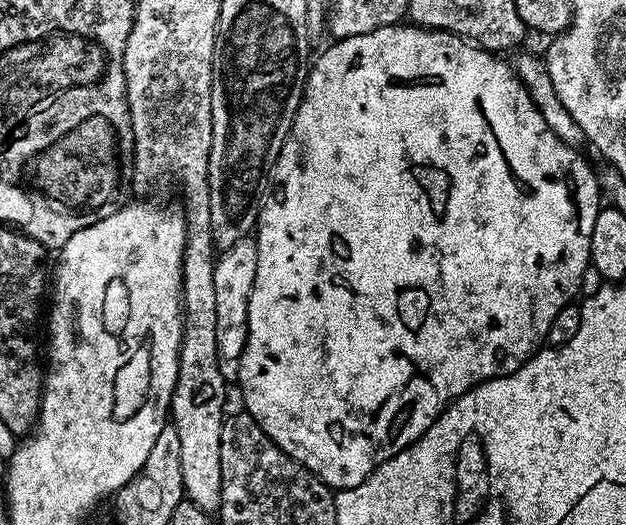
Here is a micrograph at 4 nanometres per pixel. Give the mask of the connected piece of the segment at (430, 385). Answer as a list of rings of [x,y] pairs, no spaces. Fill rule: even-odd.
[[[402,22],[402,23],[400,23],[400,24],[392,24],[392,25],[391,25],[391,26],[383,26],[383,27],[382,27],[382,28],[380,28],[380,29],[379,29],[379,30],[371,30],[371,34],[355,34],[355,38],[343,38],[343,39],[342,39],[342,40],[338,40],[338,41],[336,41],[336,42],[333,42],[333,43],[330,43],[330,45],[331,45],[331,46],[330,46],[330,48],[329,48],[329,49],[327,49],[327,50],[326,50],[326,52],[325,52],[325,53],[323,53],[323,54],[322,54],[322,56],[321,56],[321,57],[319,57],[319,58],[318,58],[318,60],[317,60],[317,57],[316,57],[316,60],[315,60],[315,63],[314,63],[314,64],[313,64],[313,65],[312,65],[312,67],[310,67],[310,69],[309,69],[309,79],[308,79],[308,80],[306,80],[306,82],[305,82],[305,93],[303,93],[303,95],[302,95],[302,96],[301,96],[301,105],[300,105],[300,106],[299,106],[299,110],[298,110],[298,111],[297,111],[297,113],[296,113],[296,114],[295,114],[295,118],[294,118],[294,119],[293,119],[293,125],[292,125],[292,126],[291,126],[291,130],[290,130],[290,131],[289,131],[289,137],[287,137],[287,138],[286,138],[286,140],[285,140],[285,144],[284,144],[284,145],[283,145],[283,147],[282,147],[282,148],[281,148],[281,153],[280,153],[280,154],[279,154],[279,158],[278,158],[278,159],[277,159],[277,160],[276,160],[276,161],[275,161],[275,162],[274,162],[274,163],[273,163],[273,170],[272,170],[272,173],[271,173],[271,180],[272,180],[272,184],[271,184],[271,187],[270,187],[270,188],[269,188],[269,189],[268,189],[268,192],[267,192],[267,195],[266,195],[266,197],[265,197],[265,199],[264,199],[264,201],[263,201],[263,203],[262,203],[262,206],[261,206],[261,212],[260,212],[260,214],[258,214],[258,215],[257,215],[257,226],[256,226],[256,229],[255,229],[255,239],[256,239],[256,242],[257,242],[257,253],[258,253],[258,254],[259,254],[259,266],[258,266],[258,267],[257,267],[257,269],[256,269],[256,270],[255,270],[255,286],[251,286],[251,298],[250,298],[250,299],[249,299],[249,337],[248,337],[248,338],[247,338],[247,346],[246,346],[246,347],[245,347],[245,349],[244,349],[244,350],[243,350],[243,358],[242,358],[242,359],[241,359],[241,365],[240,365],[240,366],[239,366],[239,374],[238,374],[238,375],[237,375],[237,378],[236,378],[236,383],[237,383],[237,384],[238,384],[238,385],[240,385],[240,384],[241,384],[241,396],[242,396],[242,398],[243,398],[243,399],[245,399],[245,404],[243,404],[243,408],[244,408],[244,411],[246,411],[246,412],[248,412],[248,414],[249,414],[249,416],[250,416],[250,417],[251,417],[251,418],[255,418],[255,422],[256,422],[256,423],[257,423],[257,425],[259,425],[259,427],[260,427],[260,428],[261,428],[261,429],[262,429],[262,430],[263,430],[263,431],[265,431],[265,433],[266,433],[266,434],[267,434],[267,438],[271,438],[271,442],[275,442],[275,446],[279,446],[279,450],[283,450],[283,451],[284,451],[284,452],[285,452],[285,453],[286,453],[286,454],[287,454],[287,455],[288,455],[288,456],[290,456],[290,457],[291,457],[291,458],[292,458],[292,459],[293,459],[293,460],[294,460],[294,461],[295,461],[295,462],[299,462],[299,463],[300,463],[300,464],[301,464],[301,465],[302,465],[302,466],[303,466],[303,467],[305,467],[305,469],[307,469],[307,470],[308,470],[308,472],[313,472],[313,473],[314,473],[314,474],[315,474],[315,475],[316,475],[316,476],[318,476],[318,477],[319,477],[319,479],[321,479],[321,480],[322,480],[322,481],[323,481],[323,482],[324,482],[324,483],[325,483],[325,484],[328,484],[328,485],[329,485],[329,487],[330,487],[330,489],[333,489],[333,490],[340,490],[340,489],[342,489],[342,488],[350,488],[350,487],[351,487],[351,486],[359,486],[359,485],[360,485],[360,484],[361,484],[361,483],[362,483],[362,482],[364,482],[364,480],[365,480],[365,479],[367,479],[367,478],[368,478],[368,476],[370,476],[370,475],[371,475],[371,474],[372,474],[372,473],[373,473],[373,472],[374,472],[374,470],[375,470],[375,469],[377,469],[377,467],[378,467],[378,466],[380,466],[380,465],[381,465],[381,464],[382,464],[382,463],[383,463],[383,462],[387,462],[387,461],[388,461],[388,460],[389,460],[389,459],[390,459],[390,458],[391,458],[391,457],[393,457],[393,456],[394,456],[394,455],[395,455],[395,454],[399,454],[399,453],[400,453],[400,452],[401,452],[401,451],[402,451],[402,450],[403,450],[403,449],[405,449],[405,448],[406,448],[406,447],[407,447],[407,446],[411,446],[411,445],[412,445],[412,444],[414,444],[414,443],[415,443],[415,441],[417,441],[417,439],[418,439],[418,438],[420,438],[420,436],[421,436],[421,435],[423,435],[423,434],[424,434],[424,433],[425,433],[425,432],[426,432],[426,431],[427,431],[427,429],[429,429],[429,428],[430,428],[430,426],[431,426],[431,425],[432,425],[432,424],[434,424],[434,422],[436,422],[436,421],[437,421],[437,420],[438,420],[438,419],[439,419],[439,417],[440,417],[440,416],[441,416],[441,413],[442,413],[442,412],[444,412],[444,411],[445,411],[445,409],[446,409],[446,408],[448,408],[448,407],[449,407],[449,405],[450,405],[450,404],[452,404],[452,403],[453,403],[453,401],[454,401],[454,400],[458,400],[458,398],[459,398],[459,397],[461,397],[461,396],[464,396],[464,395],[466,395],[466,394],[468,394],[468,392],[469,392],[469,391],[470,391],[470,390],[472,390],[472,388],[474,388],[474,386],[476,386],[476,384],[484,384],[484,383],[485,383],[485,381],[486,381],[486,380],[495,380],[495,379],[496,379],[496,377],[497,377],[497,376],[509,376],[509,375],[511,375],[511,374],[512,374],[512,373],[513,373],[513,372],[514,372],[514,371],[515,371],[515,370],[519,370],[519,369],[520,369],[520,368],[521,368],[521,367],[522,367],[522,366],[524,366],[524,365],[525,365],[525,363],[527,363],[527,361],[528,361],[528,360],[529,360],[529,357],[530,357],[530,356],[534,356],[534,355],[536,355],[536,353],[537,353],[537,352],[540,352],[540,351],[541,351],[541,349],[542,349],[542,347],[543,347],[543,345],[544,345],[544,344],[545,344],[545,343],[546,343],[546,341],[548,341],[548,338],[549,338],[549,331],[550,331],[550,330],[551,330],[551,322],[555,322],[555,314],[559,314],[559,310],[563,310],[563,306],[567,306],[567,305],[568,305],[568,304],[571,304],[571,303],[574,303],[574,300],[575,300],[575,297],[576,297],[576,296],[577,296],[577,295],[578,295],[578,293],[580,293],[580,291],[581,291],[581,279],[582,279],[582,278],[583,278],[583,274],[584,274],[584,273],[585,273],[585,272],[586,272],[586,271],[587,271],[587,270],[588,270],[588,268],[589,268],[589,267],[591,267],[591,261],[590,261],[590,259],[589,259],[589,251],[590,251],[590,250],[591,250],[591,230],[595,230],[595,218],[596,218],[596,217],[597,217],[597,215],[599,215],[599,214],[600,214],[600,212],[601,212],[601,210],[602,210],[602,207],[603,207],[603,193],[602,193],[602,191],[601,191],[601,181],[600,181],[600,179],[599,179],[599,176],[598,176],[598,173],[597,173],[597,172],[596,172],[596,171],[595,171],[595,168],[594,168],[594,172],[593,172],[593,168],[592,168],[592,166],[591,166],[591,165],[589,165],[589,164],[588,164],[588,162],[587,162],[587,161],[585,161],[585,156],[584,156],[584,154],[583,154],[583,153],[581,153],[581,152],[576,152],[576,151],[577,151],[577,150],[578,150],[578,149],[577,149],[577,148],[576,148],[576,147],[573,147],[573,146],[570,146],[570,145],[568,145],[568,144],[566,144],[566,143],[565,143],[565,141],[564,141],[564,140],[561,140],[561,139],[559,139],[559,138],[558,138],[558,137],[557,137],[557,135],[556,135],[556,134],[554,134],[554,133],[553,133],[553,132],[550,132],[550,131],[549,131],[549,129],[548,129],[548,128],[547,128],[547,127],[546,127],[546,125],[545,125],[545,119],[544,119],[544,118],[543,118],[543,114],[542,114],[542,113],[541,113],[541,112],[540,112],[540,110],[538,110],[538,108],[537,108],[537,106],[536,106],[536,104],[535,104],[535,102],[534,102],[534,101],[533,101],[533,98],[532,98],[532,96],[531,96],[531,94],[530,94],[530,93],[529,93],[529,91],[527,91],[527,90],[526,90],[526,88],[525,88],[525,83],[523,83],[523,81],[521,81],[521,80],[520,80],[520,78],[519,78],[519,77],[518,77],[518,76],[517,76],[517,74],[516,74],[516,71],[515,71],[515,68],[514,68],[514,65],[513,65],[513,64],[512,64],[512,63],[509,63],[509,64],[504,64],[504,62],[503,62],[503,61],[501,61],[501,60],[504,60],[504,59],[502,59],[502,57],[501,57],[501,56],[500,56],[500,55],[497,55],[497,54],[494,54],[494,53],[491,53],[491,52],[488,52],[488,50],[487,50],[487,49],[485,49],[485,48],[479,48],[479,47],[477,47],[477,45],[476,45],[476,44],[474,44],[474,43],[473,43],[473,41],[471,41],[471,40],[465,40],[465,39],[464,39],[464,38],[463,38],[463,37],[461,37],[461,36],[457,36],[457,35],[456,35],[456,34],[455,34],[455,33],[453,33],[453,32],[440,32],[440,30],[438,30],[438,29],[437,29],[437,28],[418,28],[418,27],[417,27],[417,25],[416,25],[416,24],[414,24],[414,23],[412,23],[412,22]]]

